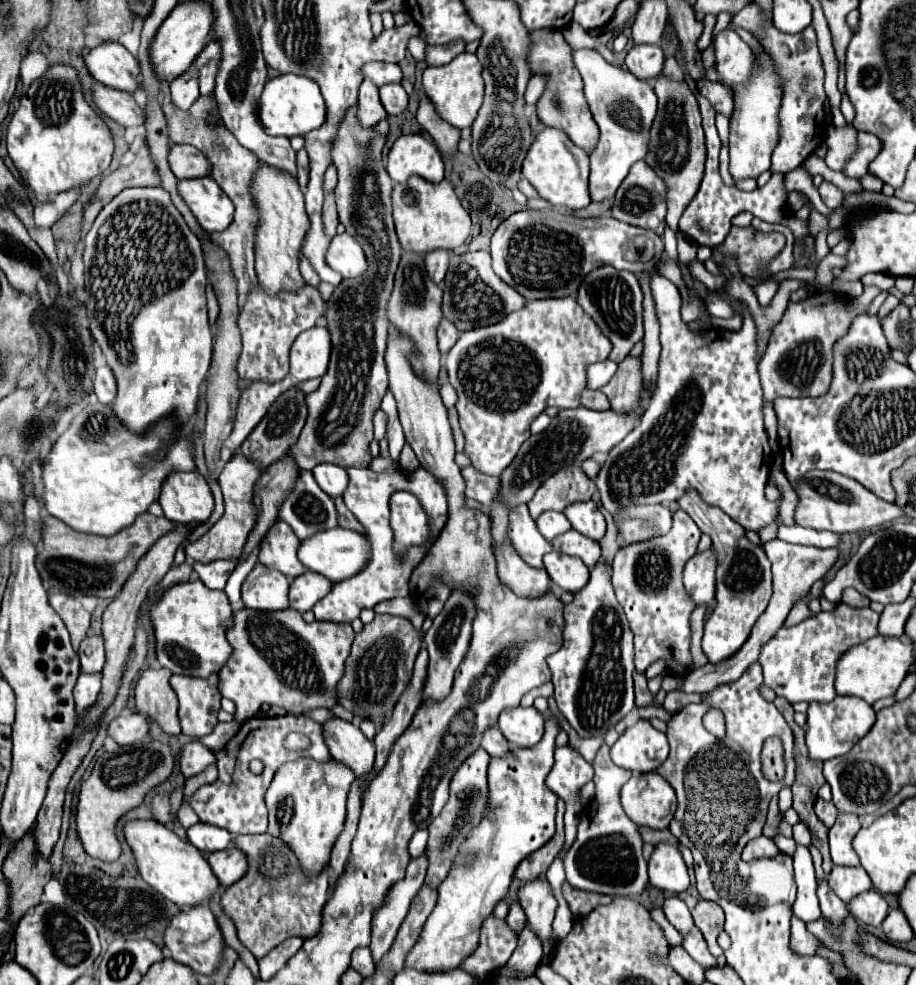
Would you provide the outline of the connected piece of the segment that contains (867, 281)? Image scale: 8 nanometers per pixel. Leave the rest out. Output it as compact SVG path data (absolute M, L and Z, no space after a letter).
M866 274L862 278L862 284L864 286L876 286L880 290L888 290L894 286L894 278L888 274Z

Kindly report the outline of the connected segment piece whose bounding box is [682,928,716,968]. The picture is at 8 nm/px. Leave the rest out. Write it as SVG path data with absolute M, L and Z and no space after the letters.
M692 930L686 938L684 938L684 942L682 942L682 946L684 946L684 950L700 964L700 966L704 966L704 968L710 968L710 966L714 966L716 964L716 960L714 960L714 956L708 952L708 946L706 946L706 942L704 942L704 936L700 934L700 930Z

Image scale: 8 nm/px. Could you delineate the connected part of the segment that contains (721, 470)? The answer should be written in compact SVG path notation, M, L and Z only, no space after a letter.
M654 274L650 282L656 312L660 320L660 376L658 388L650 398L648 410L642 414L640 424L610 452L596 478L600 486L600 500L604 508L616 516L622 508L642 504L662 504L678 500L686 488L696 488L700 496L722 508L746 530L760 530L768 526L776 516L776 504L764 498L772 463L772 451L764 430L762 414L762 386L758 374L758 348L756 348L756 324L748 306L742 301L744 326L740 332L708 330L694 332L680 318L680 292L664 276Z

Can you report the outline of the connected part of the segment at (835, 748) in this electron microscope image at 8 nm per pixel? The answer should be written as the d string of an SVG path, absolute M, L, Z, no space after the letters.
M836 696L828 704L810 702L808 708L808 722L806 722L806 746L808 756L812 760L830 760L836 756L844 756L860 738L868 734L876 720L876 714L872 706L860 698L854 696Z

